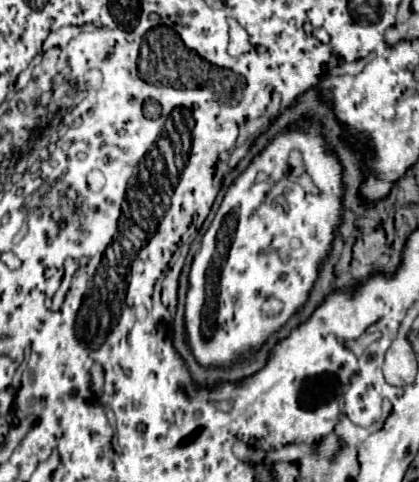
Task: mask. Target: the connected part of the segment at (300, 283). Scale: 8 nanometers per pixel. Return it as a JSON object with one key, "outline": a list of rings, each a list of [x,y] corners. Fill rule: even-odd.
{"outline":[[[302,120],[296,128],[288,130],[286,134],[274,138],[274,140],[264,148],[264,152],[258,154],[258,156],[252,160],[252,164],[236,178],[236,182],[234,182],[234,184],[230,186],[230,190],[226,192],[226,198],[224,198],[220,210],[216,212],[216,218],[214,218],[212,226],[210,226],[208,232],[204,234],[200,252],[194,256],[192,270],[190,270],[190,290],[188,290],[188,294],[186,294],[186,312],[184,312],[184,316],[186,316],[186,330],[188,330],[190,348],[192,348],[194,356],[196,356],[196,360],[198,360],[202,366],[232,366],[234,360],[236,360],[238,356],[246,356],[246,354],[250,354],[252,350],[260,348],[260,346],[264,344],[264,340],[266,340],[274,330],[278,330],[278,328],[306,302],[308,292],[310,292],[310,288],[312,288],[312,284],[314,284],[314,280],[316,280],[318,266],[324,262],[324,258],[326,258],[328,252],[330,252],[330,242],[332,242],[332,238],[334,238],[332,232],[334,232],[334,228],[340,224],[340,218],[342,218],[342,206],[340,206],[340,202],[338,202],[340,196],[342,196],[342,166],[340,166],[340,162],[338,162],[338,156],[332,154],[332,152],[328,152],[328,144],[326,144],[326,140],[322,140],[320,126],[318,126],[316,122],[306,122],[306,120]],[[296,148],[298,148],[298,150],[302,152],[302,156],[304,156],[304,166],[306,166],[306,170],[312,172],[310,178],[312,178],[312,184],[314,184],[314,192],[306,192],[306,190],[294,180],[294,176],[292,176],[290,152],[296,150]],[[272,286],[290,286],[290,288],[286,290],[286,294],[274,294],[276,298],[282,300],[282,312],[280,312],[280,314],[274,314],[274,316],[266,316],[266,312],[262,312],[260,306],[262,306],[264,294],[266,294],[266,292],[272,294]]]}

